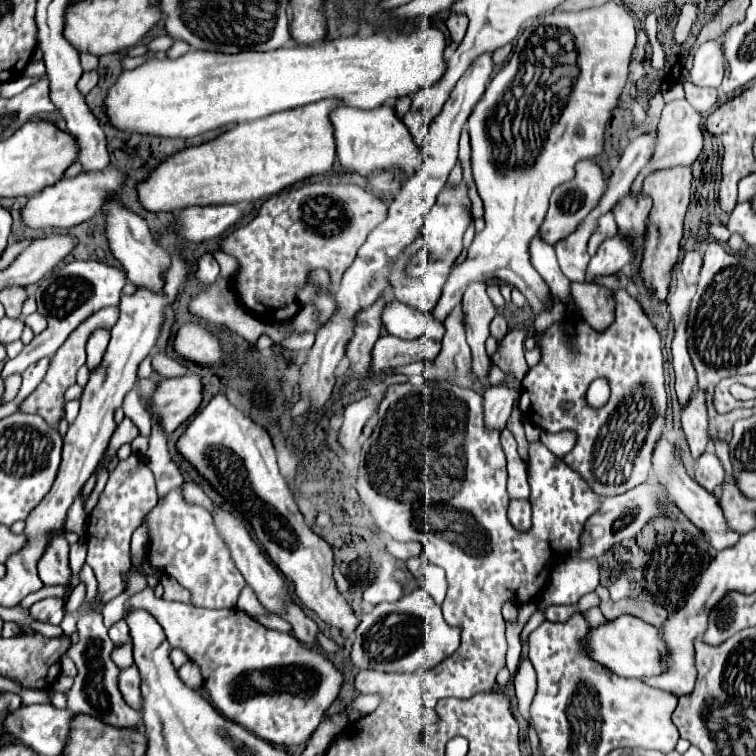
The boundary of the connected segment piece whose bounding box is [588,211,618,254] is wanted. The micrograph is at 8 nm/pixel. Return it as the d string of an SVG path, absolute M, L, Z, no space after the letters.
M612 211L604 213L604 215L598 219L598 225L596 225L596 229L592 231L592 235L590 235L590 239L588 239L588 253L595 254L598 250L598 245L600 245L606 237L616 235L616 231L618 231L618 227L616 227L616 221L614 221L614 213L612 213Z

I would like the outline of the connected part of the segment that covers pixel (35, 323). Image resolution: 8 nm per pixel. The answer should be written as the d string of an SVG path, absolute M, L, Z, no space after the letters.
M32 313L32 315L26 317L26 325L38 335L38 333L42 333L46 329L46 319L40 313Z

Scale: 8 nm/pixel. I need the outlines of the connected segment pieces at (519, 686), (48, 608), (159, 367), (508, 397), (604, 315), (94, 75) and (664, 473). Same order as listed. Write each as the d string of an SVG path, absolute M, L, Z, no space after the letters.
M528 659L520 661L518 673L514 675L514 687L516 687L516 699L518 699L518 711L526 721L530 721L530 703L536 693L536 671Z
M46 597L30 607L30 613L38 621L48 621L52 625L58 625L64 617L64 601L58 597Z
M162 353L152 355L152 371L158 377L180 377L180 375L188 373L188 369L184 365L180 365L178 361L174 361L174 359L170 359L168 355L162 355Z
M508 375L506 385L490 387L484 395L484 425L492 431L502 431L510 419L512 405L520 397L520 381Z
M582 283L570 285L570 303L594 329L606 329L614 321L614 291L604 287L584 287Z
M98 69L92 71L84 71L84 75L78 81L78 89L82 95L88 95L88 91L98 83Z
M662 437L662 439L658 441L658 447L654 449L652 469L654 469L654 473L658 475L660 483L668 489L668 495L674 499L674 503L680 507L680 511L682 511L682 513L684 513L684 515L686 515L686 517L706 535L708 543L710 543L714 549L720 551L720 549L732 547L732 543L738 541L740 535L728 527L718 497L716 497L714 493L706 491L704 487L700 487L696 481L692 481L692 479L686 475L684 465L682 465L680 457L678 457L676 451L674 451L674 445L672 445L666 437Z

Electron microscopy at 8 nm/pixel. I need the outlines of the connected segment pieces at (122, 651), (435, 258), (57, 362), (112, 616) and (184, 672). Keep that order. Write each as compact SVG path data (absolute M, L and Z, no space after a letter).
M127 643L120 647L114 647L111 653L112 660L120 669L128 668L133 663L132 644Z
M444 187L442 193L438 195L436 205L430 209L428 217L426 217L426 225L424 225L424 237L426 243L430 245L430 267L426 267L426 273L422 279L414 279L414 277L406 277L404 269L394 269L390 275L390 285L394 287L394 297L402 303L406 303L408 307L414 307L418 311L430 313L440 295L442 289L446 285L446 279L450 275L450 267L454 265L456 257L460 255L460 247L462 247L462 235L470 223L470 215L468 215L468 207L470 207L470 199L466 195L466 187Z
M106 307L94 315L90 315L86 321L82 321L72 333L70 337L64 341L64 345L56 351L56 355L52 357L50 361L50 369L44 377L44 381L18 405L18 411L22 413L36 413L40 417L44 417L44 421L50 425L50 427L58 427L60 419L64 417L64 393L68 387L72 387L76 383L76 371L86 363L86 351L84 351L84 345L86 345L86 339L90 335L90 331L98 329L98 327L106 327L110 329L114 323L118 321L118 307Z
M125 591L104 606L102 610L103 623L107 628L110 628L124 617L127 602L133 595L133 592Z
M186 661L180 669L178 669L178 677L184 681L184 685L188 685L190 689L200 689L202 685L202 677L200 677L200 669L196 663L192 661Z

